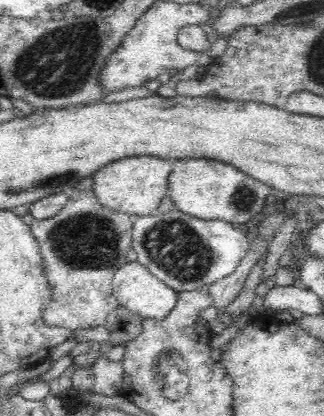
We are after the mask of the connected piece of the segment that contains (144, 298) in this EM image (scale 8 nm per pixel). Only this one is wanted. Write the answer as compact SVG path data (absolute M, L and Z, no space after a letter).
M137 260L116 270L111 285L119 306L138 314L143 320L167 318L177 301L177 291Z

